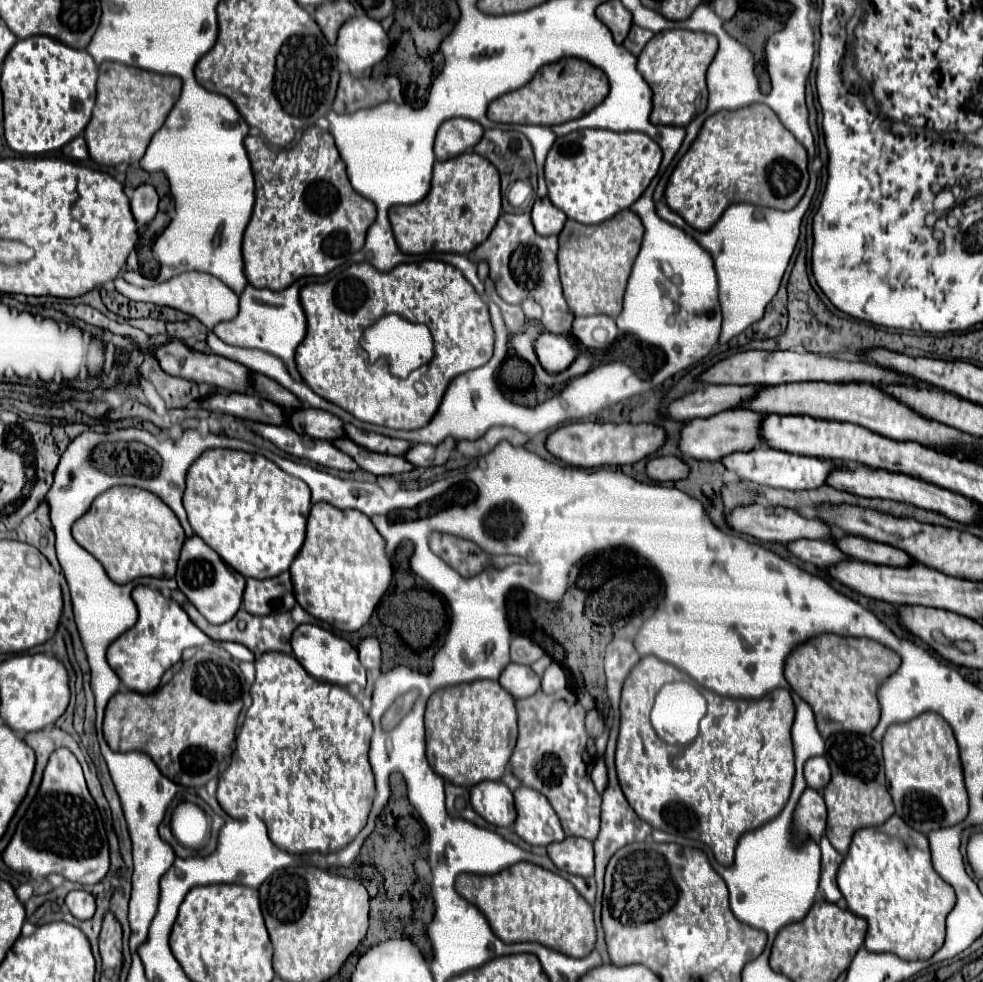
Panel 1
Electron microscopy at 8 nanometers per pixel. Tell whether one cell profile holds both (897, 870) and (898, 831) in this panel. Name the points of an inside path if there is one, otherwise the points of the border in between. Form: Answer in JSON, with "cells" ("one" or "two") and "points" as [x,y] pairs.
{"cells":"one","points":[[894,851]]}

